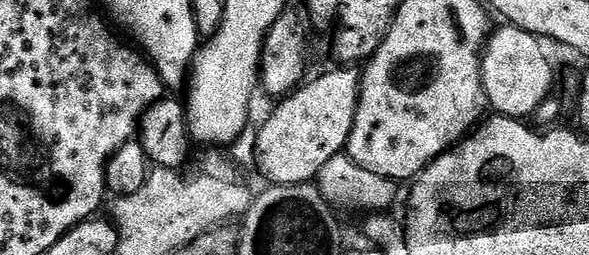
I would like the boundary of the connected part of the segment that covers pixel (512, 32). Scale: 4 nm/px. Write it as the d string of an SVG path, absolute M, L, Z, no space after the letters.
M501 25L501 30L493 29L482 51L480 71L482 72L482 84L484 95L488 98L488 106L496 109L497 115L505 119L519 118L528 120L533 117L536 109L543 101L553 93L552 90L552 62L544 51L545 43L536 35L526 32L517 26Z

